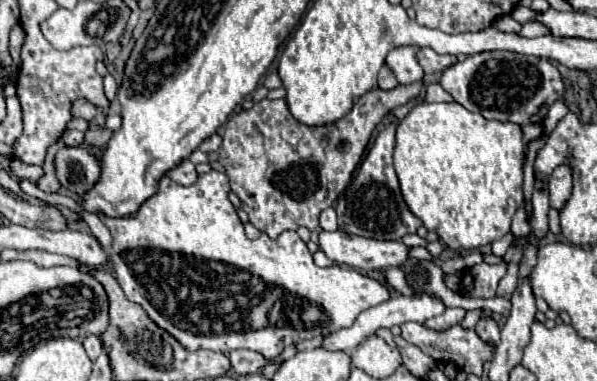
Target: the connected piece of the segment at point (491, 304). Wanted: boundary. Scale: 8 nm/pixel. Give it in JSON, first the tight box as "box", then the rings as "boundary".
{"box":[383,260,511,316],"boundary":[[[405,260],[401,266],[385,268],[383,276],[385,276],[387,286],[391,286],[395,292],[399,292],[399,294],[403,294],[403,296],[423,294],[423,292],[425,292],[425,294],[429,294],[429,296],[433,296],[433,298],[441,300],[447,308],[457,306],[457,308],[465,308],[465,310],[485,310],[485,312],[497,312],[497,314],[503,314],[503,316],[507,316],[507,312],[511,310],[511,302],[509,302],[509,300],[505,300],[505,298],[499,298],[499,296],[489,298],[489,300],[485,300],[485,298],[467,298],[467,296],[463,296],[463,294],[459,294],[459,292],[449,290],[449,288],[445,286],[445,274],[441,272],[441,268],[439,268],[435,262]]]}

